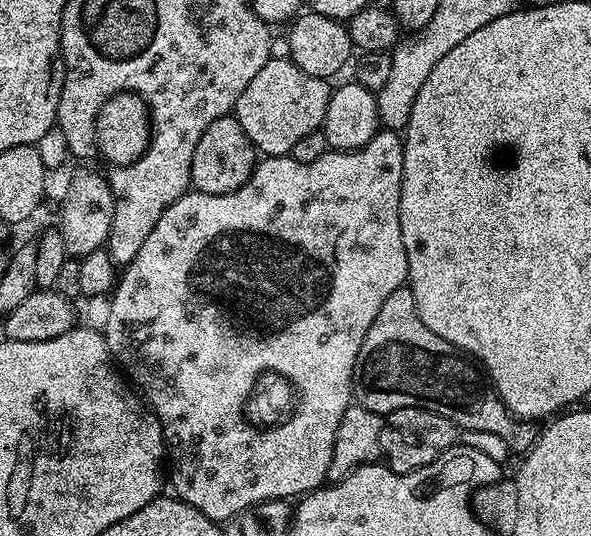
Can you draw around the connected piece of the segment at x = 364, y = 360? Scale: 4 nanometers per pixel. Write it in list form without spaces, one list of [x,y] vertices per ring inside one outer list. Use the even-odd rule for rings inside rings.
[[[408,286],[394,290],[382,302],[382,310],[378,310],[378,318],[374,318],[360,347],[352,391],[355,403],[371,412],[387,414],[399,408],[429,408],[442,414],[442,418],[450,418],[461,430],[498,434],[512,450],[531,448],[538,435],[531,423],[509,412],[492,381],[465,353],[446,342],[446,338],[438,338],[422,322]]]

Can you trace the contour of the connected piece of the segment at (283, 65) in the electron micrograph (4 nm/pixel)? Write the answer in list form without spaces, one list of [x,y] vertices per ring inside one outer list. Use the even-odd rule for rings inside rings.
[[[273,58],[254,74],[250,86],[242,90],[234,109],[236,121],[246,130],[257,153],[287,156],[305,134],[317,131],[324,123],[330,95],[327,79],[306,74],[290,58]]]

